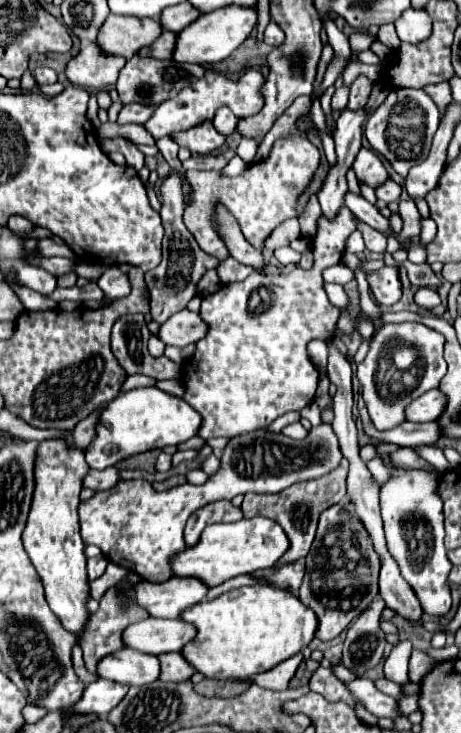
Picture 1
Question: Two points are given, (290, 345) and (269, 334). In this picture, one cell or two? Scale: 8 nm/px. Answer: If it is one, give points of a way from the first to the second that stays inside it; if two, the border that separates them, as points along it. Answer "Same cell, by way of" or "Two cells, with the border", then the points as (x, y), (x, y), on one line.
Same cell, by way of (281, 332)

